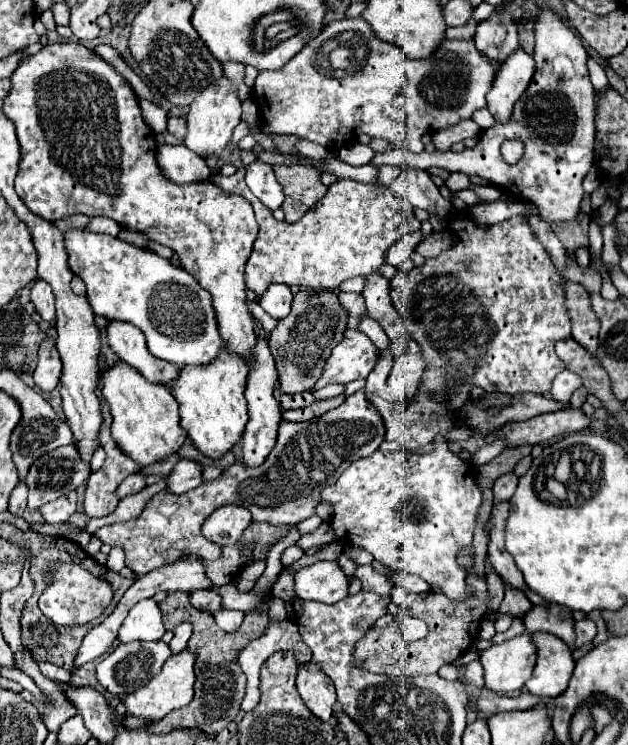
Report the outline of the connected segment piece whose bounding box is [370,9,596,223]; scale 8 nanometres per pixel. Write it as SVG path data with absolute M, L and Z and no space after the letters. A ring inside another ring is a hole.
M542 9L536 15L534 21L534 37L536 37L536 49L534 49L534 63L536 63L536 71L534 77L530 81L530 87L526 89L526 93L520 97L520 101L516 101L514 105L514 113L512 113L512 121L508 121L506 125L492 125L490 129L480 133L478 145L474 149L464 149L462 153L454 153L454 151L422 151L422 153L406 153L404 149L396 151L396 149L388 149L382 153L376 153L372 157L372 165L410 165L416 169L428 169L432 165L448 169L448 171L460 171L466 175L478 175L488 179L490 183L502 187L506 193L512 195L520 195L524 199L528 199L530 203L538 205L540 209L540 217L544 221L572 221L578 215L578 207L584 195L582 189L582 181L586 177L586 173L590 171L592 163L594 163L594 115L596 115L596 93L594 87L588 79L588 67L586 67L586 49L580 41L580 37L552 11L552 9ZM506 139L520 139L524 143L524 157L516 163L516 165L508 165L504 163L502 155L500 155L500 145Z

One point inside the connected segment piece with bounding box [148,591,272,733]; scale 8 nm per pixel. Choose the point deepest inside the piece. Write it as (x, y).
(220, 682)

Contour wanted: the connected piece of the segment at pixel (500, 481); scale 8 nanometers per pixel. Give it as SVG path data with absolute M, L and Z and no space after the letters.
M506 473L506 475L498 477L494 483L494 501L510 499L516 491L516 485L518 485L518 477L514 473Z

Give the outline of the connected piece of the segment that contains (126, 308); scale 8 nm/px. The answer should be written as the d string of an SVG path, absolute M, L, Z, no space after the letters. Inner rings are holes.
M70 229L64 233L64 243L68 251L68 265L70 269L82 277L86 283L86 299L90 301L96 315L102 315L110 321L126 321L138 327L144 337L148 351L164 361L184 365L208 365L218 357L222 339L218 337L218 325L210 301L210 293L206 293L190 273L172 265L168 259L162 259L146 249L138 249L118 237L110 235L96 235L84 229Z

